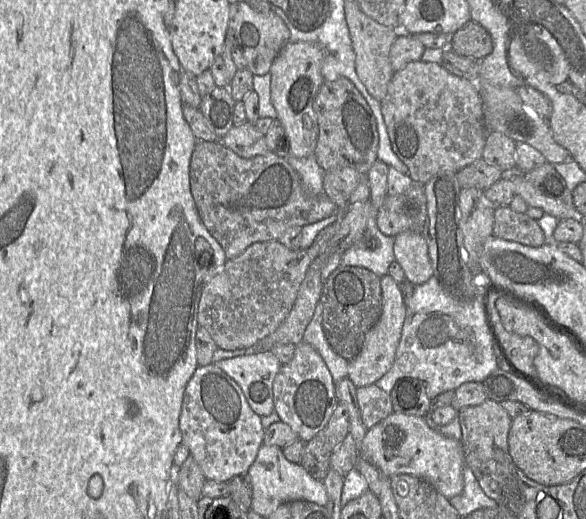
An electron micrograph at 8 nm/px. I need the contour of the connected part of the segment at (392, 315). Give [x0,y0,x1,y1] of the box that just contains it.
[348,273,406,388]

